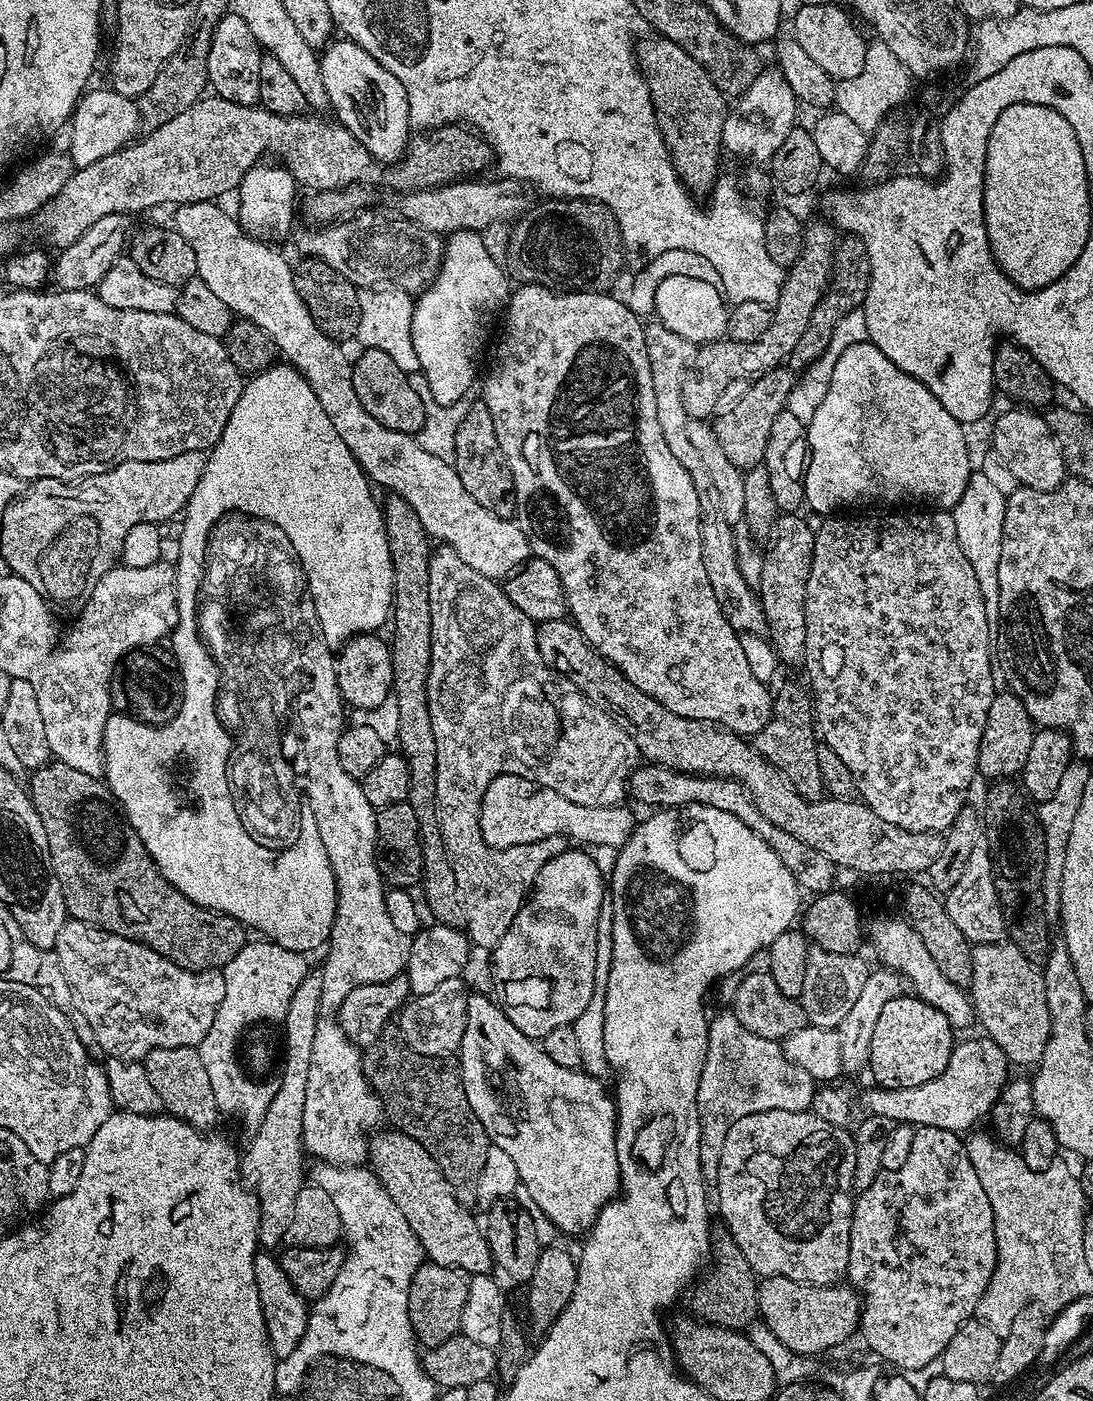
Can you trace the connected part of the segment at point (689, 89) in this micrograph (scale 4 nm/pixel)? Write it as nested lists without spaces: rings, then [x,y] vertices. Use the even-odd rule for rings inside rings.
[[[653,35],[653,40],[639,41],[635,49],[636,62],[640,72],[644,75],[644,81],[648,83],[652,105],[656,111],[658,130],[668,147],[668,153],[672,159],[672,165],[680,176],[680,182],[692,194],[693,197],[707,197],[715,189],[718,183],[716,175],[720,172],[720,156],[722,157],[722,145],[724,142],[724,117],[726,115],[726,96],[716,87],[712,76],[706,69],[698,64],[681,46],[668,41],[661,35]]]

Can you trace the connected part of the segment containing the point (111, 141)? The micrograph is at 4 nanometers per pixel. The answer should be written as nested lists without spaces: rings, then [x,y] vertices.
[[[108,86],[94,88],[85,91],[80,97],[76,110],[72,113],[70,127],[67,129],[71,135],[67,154],[76,168],[85,168],[120,151],[137,139],[136,131],[141,131],[142,128],[140,110],[133,97],[118,94]]]

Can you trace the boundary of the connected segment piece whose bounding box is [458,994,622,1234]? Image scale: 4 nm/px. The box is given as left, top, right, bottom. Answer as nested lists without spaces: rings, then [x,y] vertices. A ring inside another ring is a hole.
[[[469,995],[466,1030],[462,1036],[458,1053],[458,1067],[460,1069],[460,1077],[464,1079],[466,1098],[474,1110],[474,1114],[478,1114],[478,1122],[482,1122],[489,1141],[495,1147],[506,1150],[506,1154],[510,1154],[510,1158],[514,1158],[514,1166],[518,1166],[518,1178],[523,1191],[528,1191],[529,1198],[533,1200],[531,1203],[535,1207],[540,1208],[546,1218],[552,1224],[555,1224],[561,1233],[581,1232],[581,1234],[584,1234],[595,1224],[596,1218],[600,1214],[600,1209],[605,1204],[616,1199],[622,1188],[620,1182],[620,1163],[618,1162],[618,1150],[616,1149],[616,1102],[610,1095],[609,1089],[608,1092],[604,1089],[602,1081],[591,1080],[584,1073],[584,1070],[580,1068],[558,1066],[558,1062],[554,1062],[554,1058],[550,1058],[547,1051],[541,1045],[539,1048],[536,1044],[539,1043],[533,1037],[522,1034],[522,1030],[518,1030],[518,1026],[514,1026],[514,1022],[510,1022],[507,1011],[503,1007],[500,1009],[494,1001],[487,1000],[484,996]]]

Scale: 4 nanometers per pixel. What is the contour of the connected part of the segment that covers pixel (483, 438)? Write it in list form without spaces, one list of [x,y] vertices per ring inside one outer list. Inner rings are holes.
[[[482,402],[476,405],[456,424],[456,433],[452,436],[452,452],[456,455],[454,467],[458,478],[466,486],[470,498],[495,516],[515,517],[518,501],[512,484],[512,471],[508,465],[506,454],[498,444],[498,434],[494,434],[494,418],[490,418],[490,410]]]

